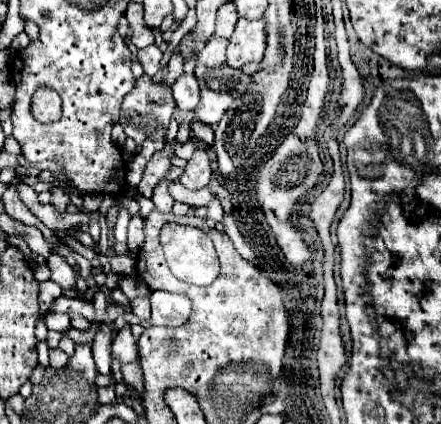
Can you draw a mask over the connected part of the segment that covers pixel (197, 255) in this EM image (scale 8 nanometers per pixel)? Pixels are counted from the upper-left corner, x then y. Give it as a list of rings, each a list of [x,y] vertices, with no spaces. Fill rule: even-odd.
[[[175,223],[165,224],[160,233],[160,242],[163,252],[165,252],[165,260],[169,264],[169,270],[179,280],[195,284],[195,286],[207,286],[219,276],[219,260],[217,260],[213,242],[199,228],[179,226],[179,224]]]

